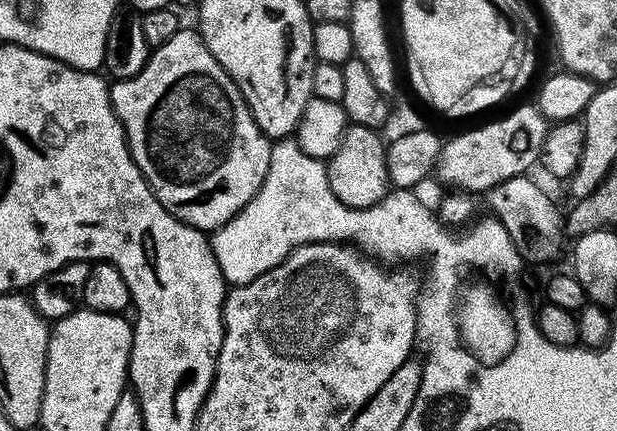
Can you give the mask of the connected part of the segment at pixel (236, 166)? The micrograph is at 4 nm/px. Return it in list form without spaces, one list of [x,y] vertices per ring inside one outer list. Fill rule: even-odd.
[[[179,30],[170,41],[165,41],[165,45],[152,50],[151,58],[147,60],[146,65],[143,66],[137,77],[114,80],[110,84],[110,88],[111,104],[115,110],[115,116],[121,121],[124,133],[127,134],[127,144],[131,150],[133,161],[137,165],[137,169],[141,169],[145,181],[151,186],[151,192],[158,197],[161,205],[169,214],[177,217],[182,223],[188,223],[191,227],[198,227],[204,233],[214,233],[219,228],[226,226],[243,207],[247,207],[255,199],[255,195],[261,189],[261,185],[269,173],[272,140],[268,139],[264,131],[259,128],[242,91],[229,77],[227,70],[216,61],[213,53],[209,53],[209,49],[198,30]]]

